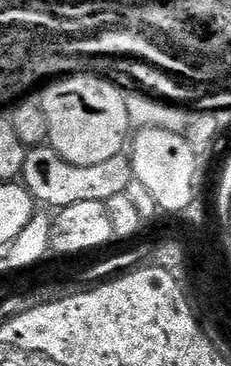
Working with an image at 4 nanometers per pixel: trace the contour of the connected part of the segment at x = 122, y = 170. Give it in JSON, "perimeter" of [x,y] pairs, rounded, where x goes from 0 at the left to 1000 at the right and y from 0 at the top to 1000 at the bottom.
{"perimeter":[[[139,402],[104,421],[104,454],[87,470],[95,503],[121,519],[143,549],[225,577],[255,577],[286,566],[320,566],[320,555],[463,555],[494,544],[494,533],[545,527],[571,478],[571,432],[550,415],[489,423],[442,445],[403,445],[394,456],[338,456],[320,445],[286,445],[221,402]]]}

